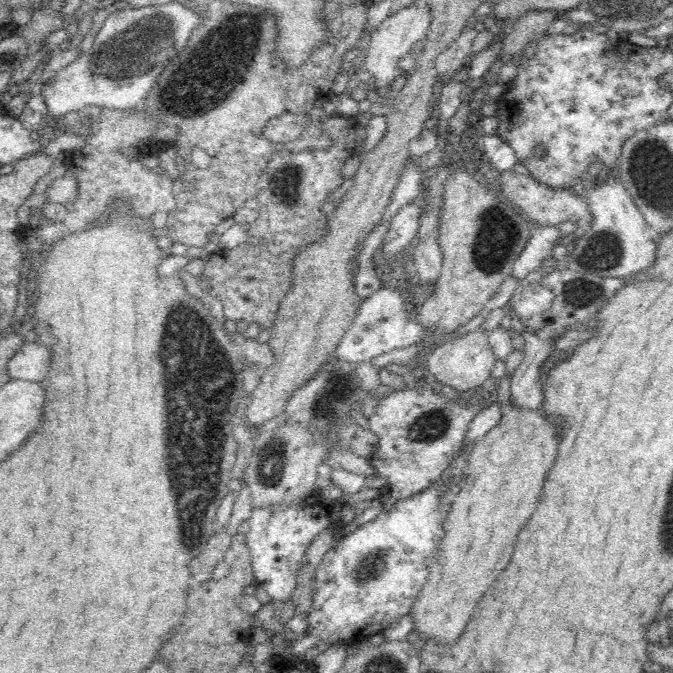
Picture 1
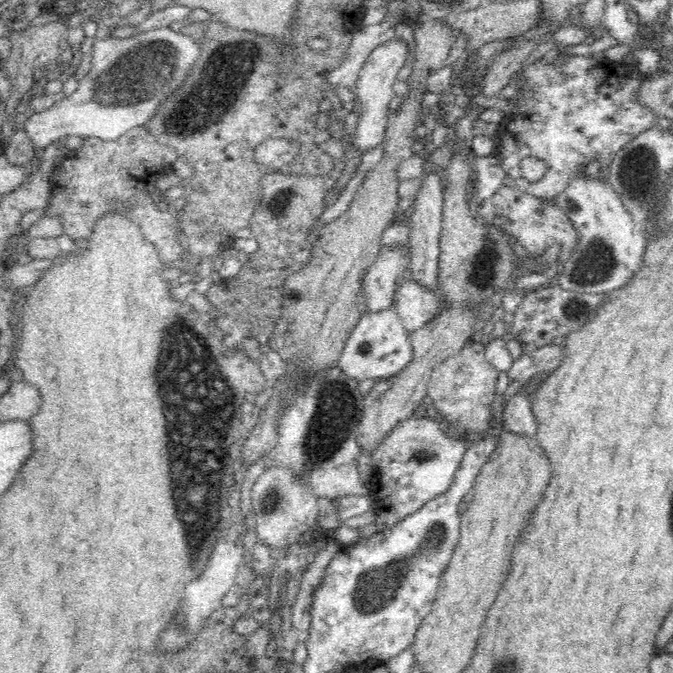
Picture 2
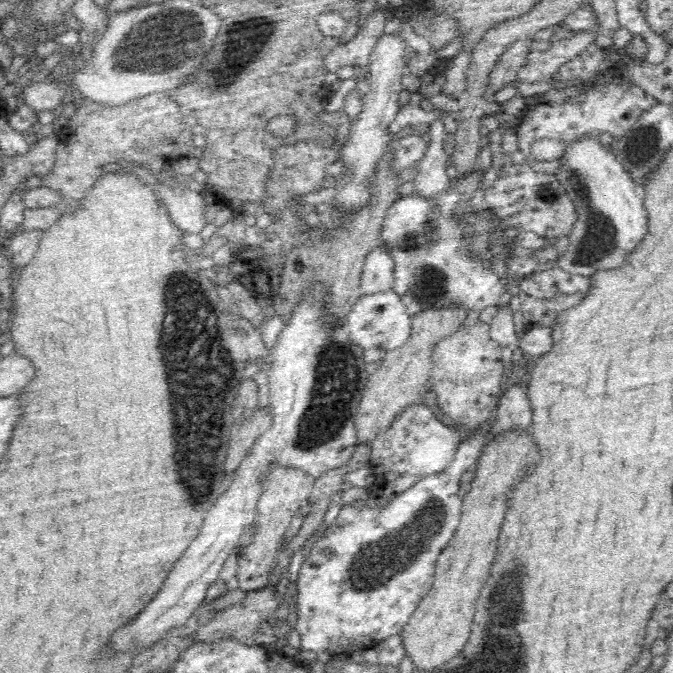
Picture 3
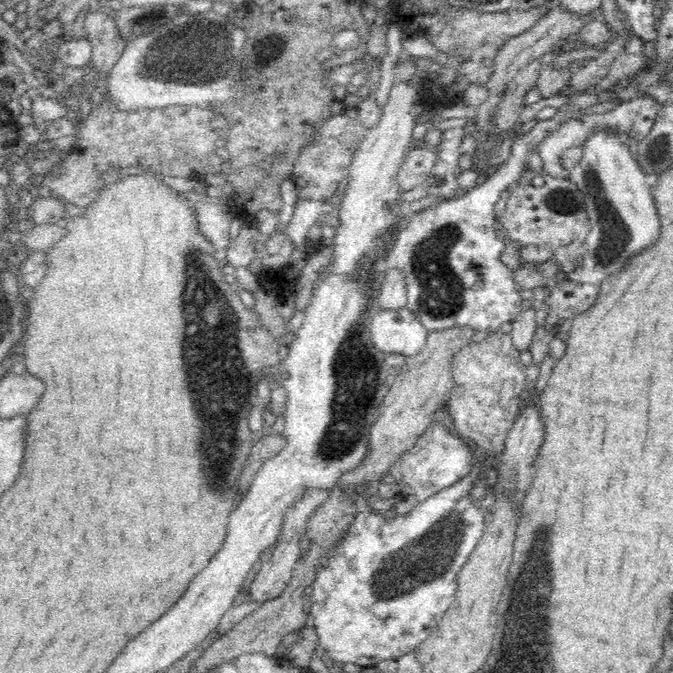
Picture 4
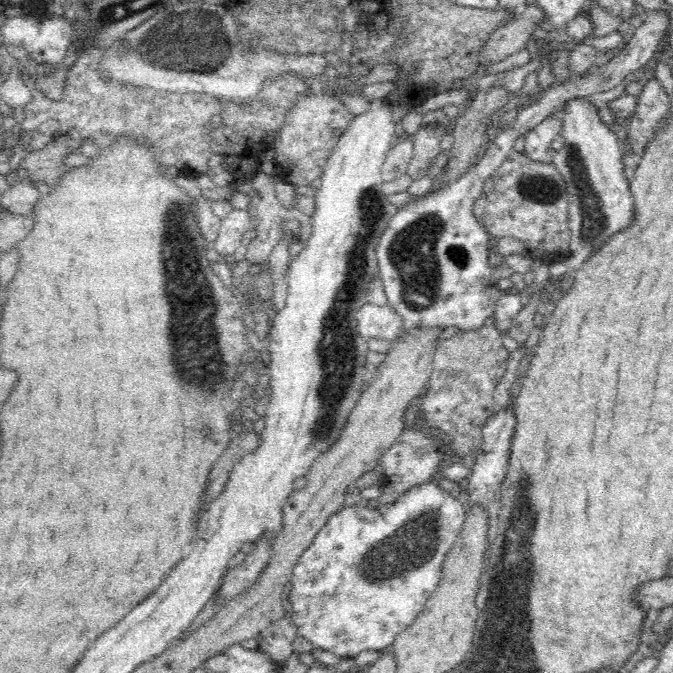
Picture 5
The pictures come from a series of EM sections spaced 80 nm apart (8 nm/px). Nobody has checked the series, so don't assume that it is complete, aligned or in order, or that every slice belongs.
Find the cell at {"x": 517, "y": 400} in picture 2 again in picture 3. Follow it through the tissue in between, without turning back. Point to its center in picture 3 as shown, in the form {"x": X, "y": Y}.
{"x": 515, "y": 411}

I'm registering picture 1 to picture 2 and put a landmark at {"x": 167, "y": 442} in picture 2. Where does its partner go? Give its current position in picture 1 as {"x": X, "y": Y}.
{"x": 167, "y": 413}

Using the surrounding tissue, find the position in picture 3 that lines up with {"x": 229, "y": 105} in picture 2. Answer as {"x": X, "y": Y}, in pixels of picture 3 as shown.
{"x": 239, "y": 77}

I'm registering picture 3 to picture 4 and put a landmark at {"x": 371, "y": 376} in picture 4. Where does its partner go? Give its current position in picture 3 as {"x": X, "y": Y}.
{"x": 352, "y": 365}

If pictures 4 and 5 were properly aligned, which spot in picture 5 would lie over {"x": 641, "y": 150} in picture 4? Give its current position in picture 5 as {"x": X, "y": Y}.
{"x": 623, "y": 141}

